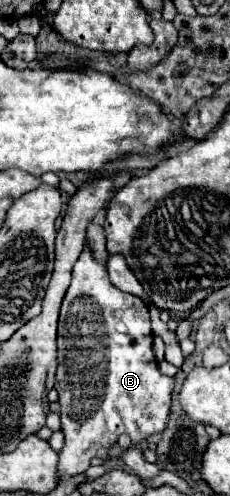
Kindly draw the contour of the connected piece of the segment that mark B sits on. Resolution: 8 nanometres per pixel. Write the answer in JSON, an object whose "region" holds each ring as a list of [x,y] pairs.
{"region":[[[84,248],[74,266],[72,284],[64,296],[58,322],[58,372],[54,388],[60,394],[58,402],[62,406],[62,432],[66,438],[64,448],[58,452],[60,474],[74,476],[86,472],[94,456],[108,460],[110,446],[124,432],[128,432],[132,444],[140,444],[150,434],[164,430],[170,414],[174,378],[164,376],[158,370],[158,362],[152,350],[152,338],[150,314],[142,298],[126,294],[112,286],[106,276],[106,268],[92,258],[92,252],[88,248]]]}

